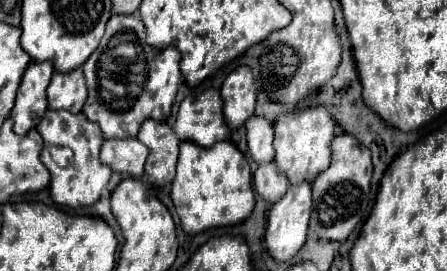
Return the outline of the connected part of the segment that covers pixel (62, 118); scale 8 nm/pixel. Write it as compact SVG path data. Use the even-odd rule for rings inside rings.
M46 111L44 119L40 121L40 125L36 129L44 139L44 149L42 149L40 157L52 175L52 179L50 179L52 199L58 205L68 205L72 209L94 205L100 199L100 193L108 185L110 175L112 175L112 171L108 171L108 167L100 165L100 161L98 161L100 145L104 141L104 139L100 139L100 129L96 129L96 125L92 125L82 113L74 115L74 113L64 113L64 111ZM52 145L64 145L64 147L72 149L74 157L66 167L58 167L52 161L52 157L50 157Z

